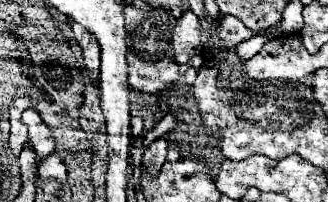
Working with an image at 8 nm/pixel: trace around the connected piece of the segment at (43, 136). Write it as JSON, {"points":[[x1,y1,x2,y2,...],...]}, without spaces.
{"points":[[27,109,21,119,29,129,29,147,35,151,37,161,43,161,55,151,55,141,53,141,51,131,33,109]]}

